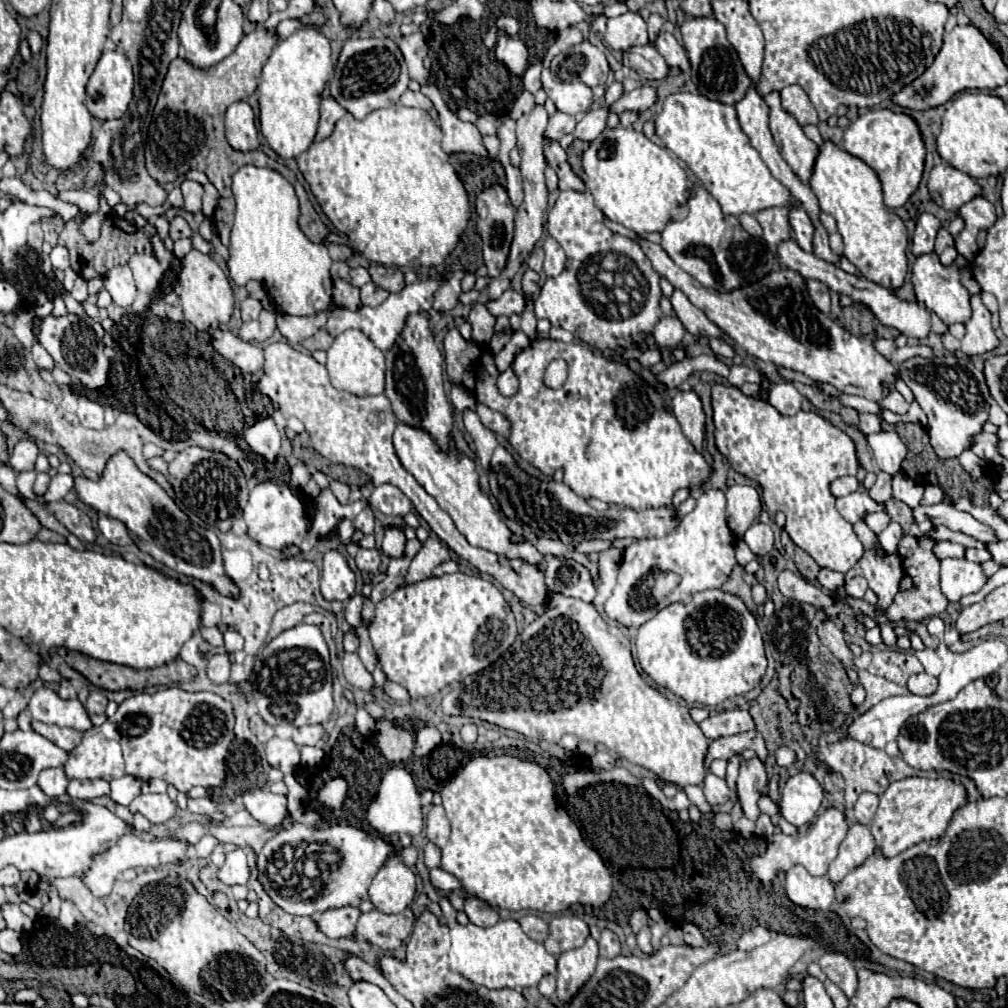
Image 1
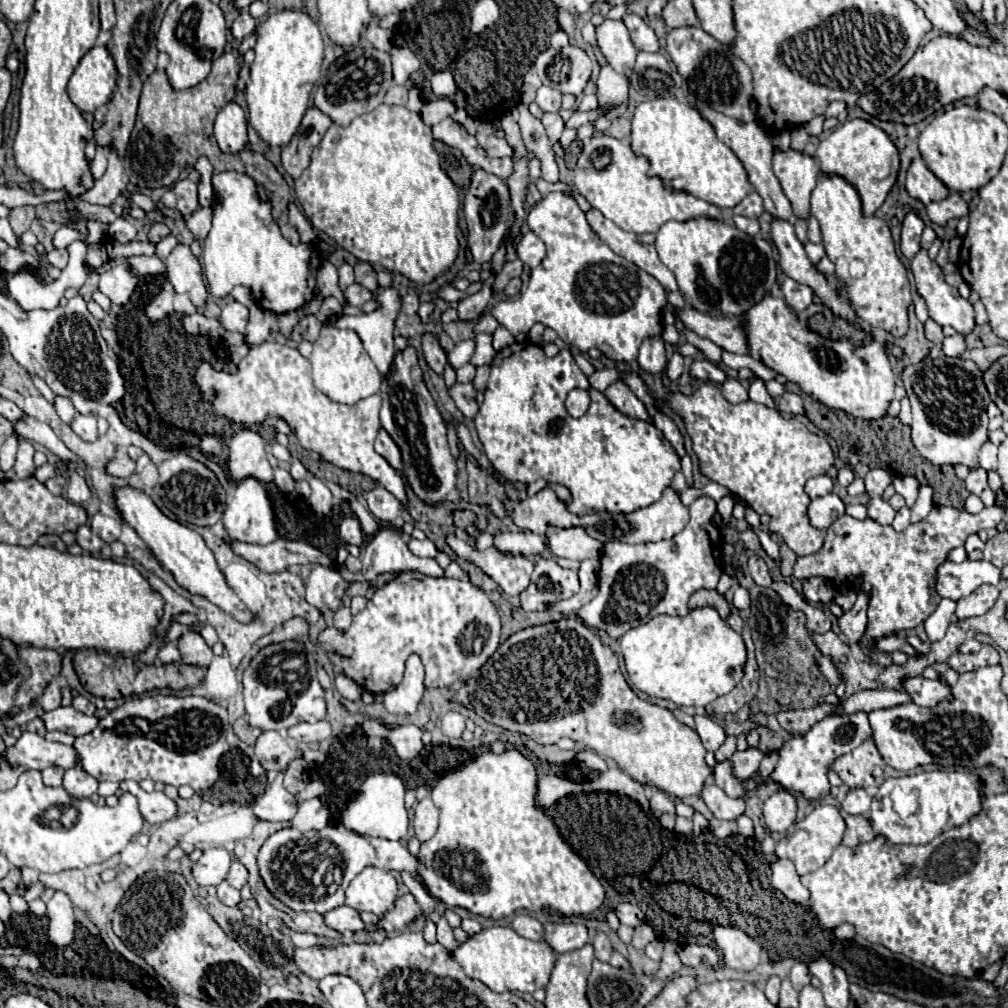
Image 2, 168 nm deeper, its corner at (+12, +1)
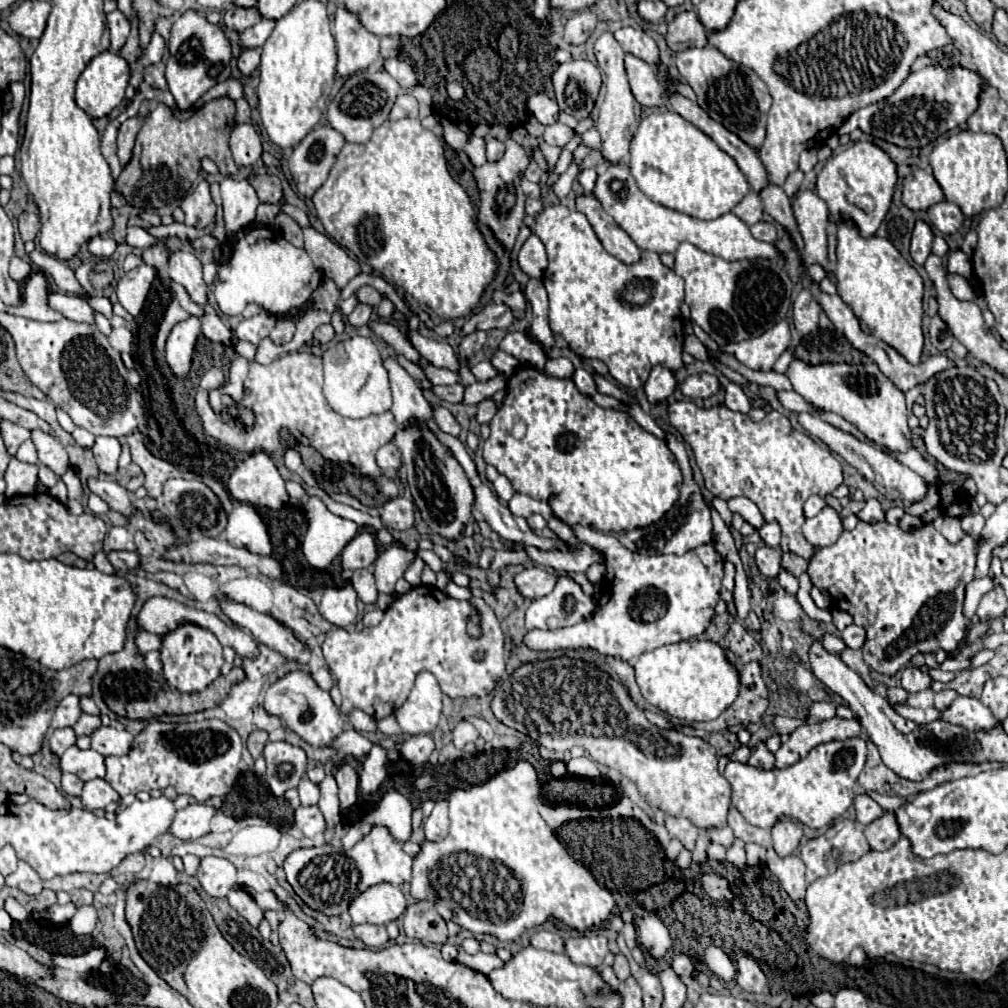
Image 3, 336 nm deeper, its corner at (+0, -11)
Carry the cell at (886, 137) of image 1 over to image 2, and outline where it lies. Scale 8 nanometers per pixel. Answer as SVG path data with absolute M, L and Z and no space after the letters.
M855 118L837 126L837 130L833 130L825 140L821 140L815 156L819 160L821 174L841 176L859 192L861 208L865 216L871 216L883 204L891 186L897 180L899 152L895 144L889 140L889 136L881 128L861 118Z

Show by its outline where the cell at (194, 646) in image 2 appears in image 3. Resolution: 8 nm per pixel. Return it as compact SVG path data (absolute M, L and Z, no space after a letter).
M185 624L179 626L175 632L163 636L163 648L161 648L161 658L163 658L163 676L165 680L181 690L181 692L197 692L203 690L207 684L211 684L219 674L223 666L223 648L215 634L211 634L205 628L199 628L195 624Z

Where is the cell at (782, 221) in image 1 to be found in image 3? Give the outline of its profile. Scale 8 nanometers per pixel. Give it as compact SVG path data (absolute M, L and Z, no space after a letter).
M749 192L749 194L733 208L733 214L739 216L747 226L753 226L753 224L761 222L763 212L765 212L763 200L761 200L759 194L755 194L755 192Z

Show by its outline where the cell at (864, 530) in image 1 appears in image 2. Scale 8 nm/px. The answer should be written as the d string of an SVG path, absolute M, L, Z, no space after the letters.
M935 506L927 518L919 520L917 524L909 524L902 532L895 532L893 526L883 526L871 518L855 520L855 518L843 514L839 520L835 520L827 528L823 548L819 552L797 558L797 562L793 566L793 576L797 580L805 580L811 576L823 576L825 580L829 580L831 584L835 584L839 588L851 588L855 584L854 581L861 578L859 590L871 594L871 600L869 600L871 604L867 604L869 622L867 622L865 636L861 638L859 646L869 648L883 636L893 636L893 634L899 634L903 630L911 630L911 628L917 628L919 624L923 624L941 602L941 596L935 592L935 568L939 568L939 564L943 564L947 560L947 556L953 548L963 546L967 536L977 534L983 528L995 528L1003 520L1003 514L1005 514L1005 510L1001 506L983 508L979 514L969 514L965 510L957 510L951 506Z

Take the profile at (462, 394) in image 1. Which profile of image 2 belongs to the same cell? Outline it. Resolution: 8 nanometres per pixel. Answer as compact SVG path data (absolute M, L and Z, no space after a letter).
M425 332L421 338L421 348L423 348L423 356L425 356L427 364L435 372L443 372L443 364L447 362L447 352L441 348L437 336L431 332Z

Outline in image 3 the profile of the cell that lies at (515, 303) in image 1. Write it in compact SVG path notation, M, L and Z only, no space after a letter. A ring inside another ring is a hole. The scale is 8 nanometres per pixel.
M559 204L559 206L547 206L547 208L537 216L535 234L537 234L537 236L541 238L541 242L545 244L547 256L549 256L549 266L547 266L547 270L545 270L545 274L543 274L543 282L545 282L547 294L549 294L549 326L551 326L551 330L553 330L555 334L561 334L561 336L567 340L569 348L571 348L577 356L603 360L603 362L609 366L609 374L611 374L619 384L623 384L623 386L627 386L627 388L641 388L641 386L645 384L651 368L653 368L655 364L663 364L663 366L669 368L669 370L677 370L677 368L683 366L683 362L681 362L681 352L683 352L683 322L681 322L679 306L681 306L681 302L683 302L683 286L685 286L685 282L683 282L681 276L677 276L671 268L667 268L667 266L659 260L659 254L657 254L657 252L643 252L643 258L641 258L639 264L629 264L629 266L627 266L627 264L621 264L617 258L613 258L613 256L601 246L597 234L593 232L593 228L591 228L591 224L589 224L589 220L587 220L587 216L581 214L581 212L577 212L577 210L569 210L567 206L561 206L561 204ZM637 294L641 294L641 296L645 298L643 304L637 304L637 302L635 302L635 296L637 296Z

